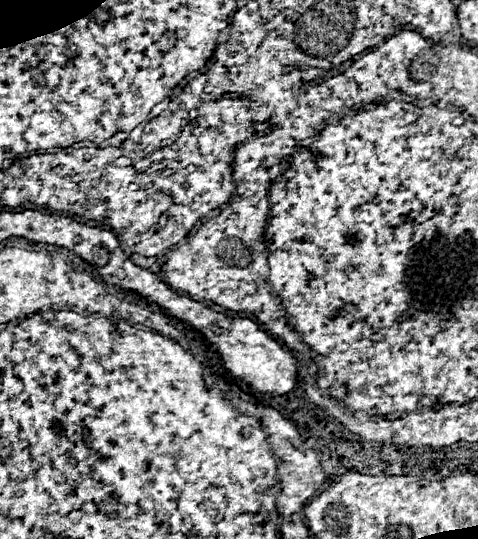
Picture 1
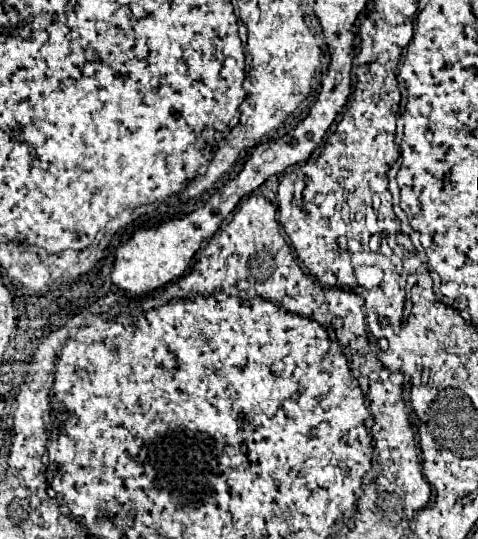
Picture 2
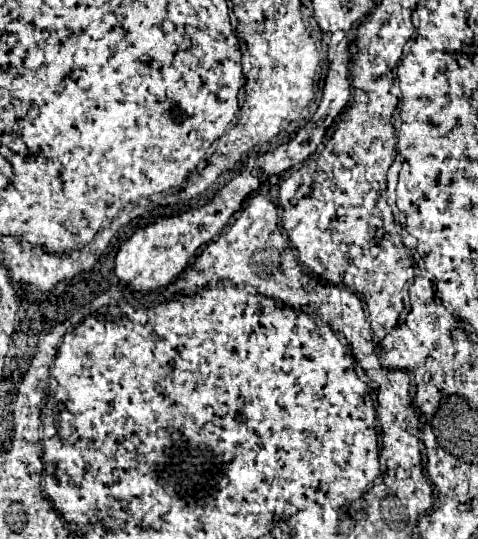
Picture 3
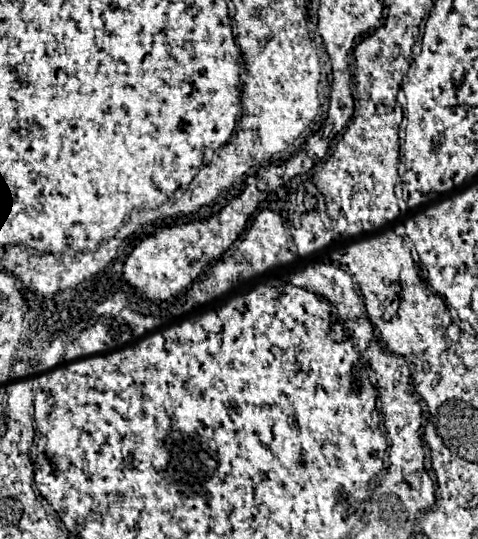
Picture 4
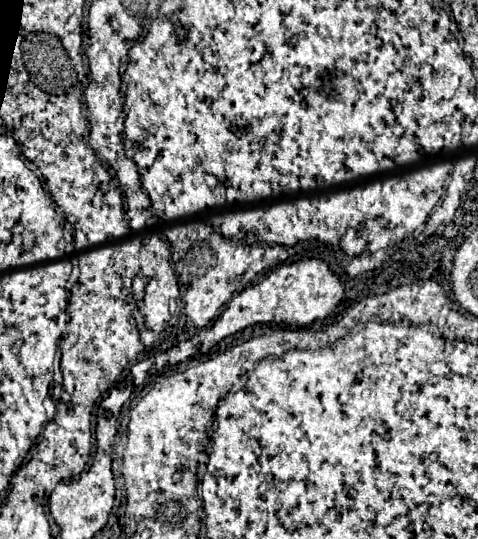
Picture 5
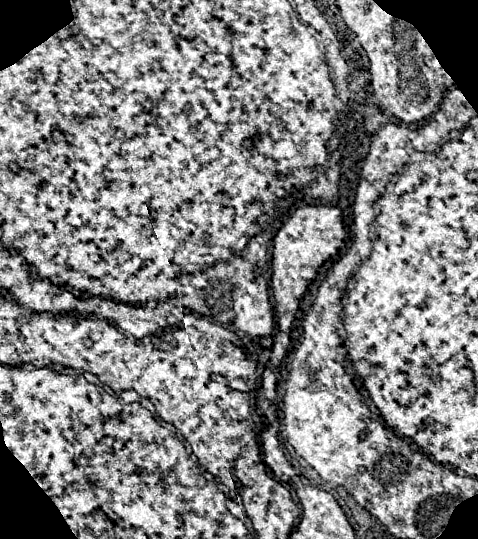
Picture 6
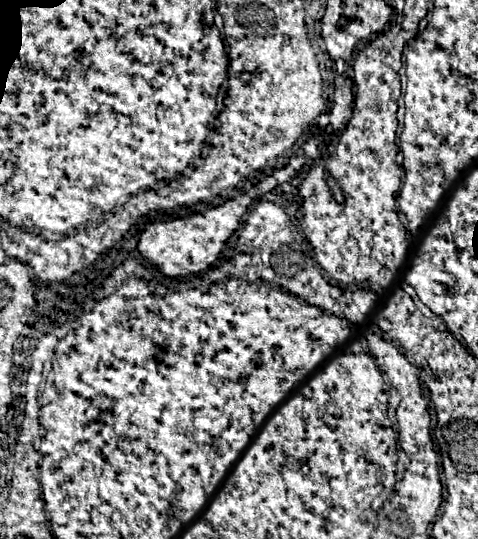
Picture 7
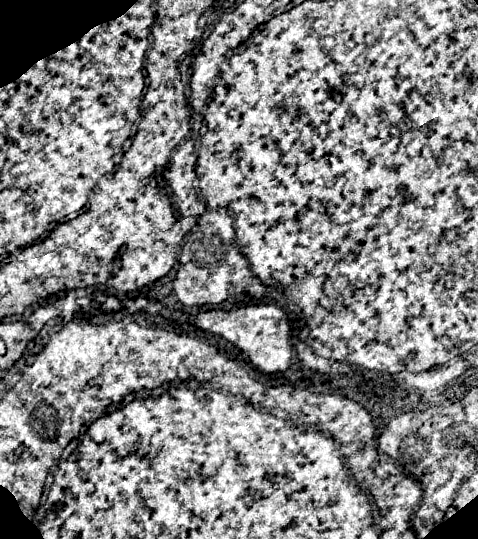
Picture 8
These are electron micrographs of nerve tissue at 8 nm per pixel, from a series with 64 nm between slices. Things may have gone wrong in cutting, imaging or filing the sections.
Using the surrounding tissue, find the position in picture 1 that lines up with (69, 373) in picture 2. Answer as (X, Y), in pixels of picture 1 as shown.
(384, 406)

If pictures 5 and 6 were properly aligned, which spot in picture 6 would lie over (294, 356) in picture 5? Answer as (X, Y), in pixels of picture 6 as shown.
(354, 280)

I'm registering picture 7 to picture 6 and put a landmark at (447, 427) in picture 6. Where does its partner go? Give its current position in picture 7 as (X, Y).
(185, 11)

